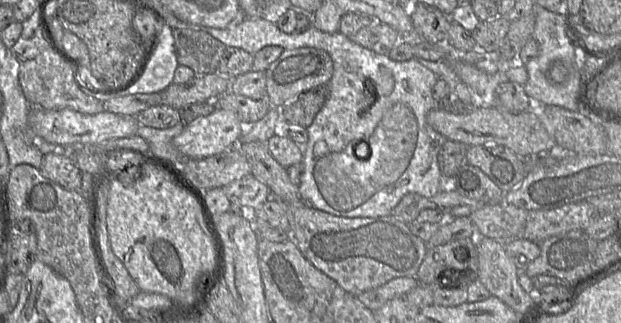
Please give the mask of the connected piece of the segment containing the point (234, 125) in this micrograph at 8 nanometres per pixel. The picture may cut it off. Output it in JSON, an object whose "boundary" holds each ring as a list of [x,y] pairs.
{"boundary":[[[216,108],[211,114],[200,116],[187,124],[173,139],[173,145],[185,158],[202,159],[234,147],[239,143],[244,129],[245,125],[233,111]]]}

